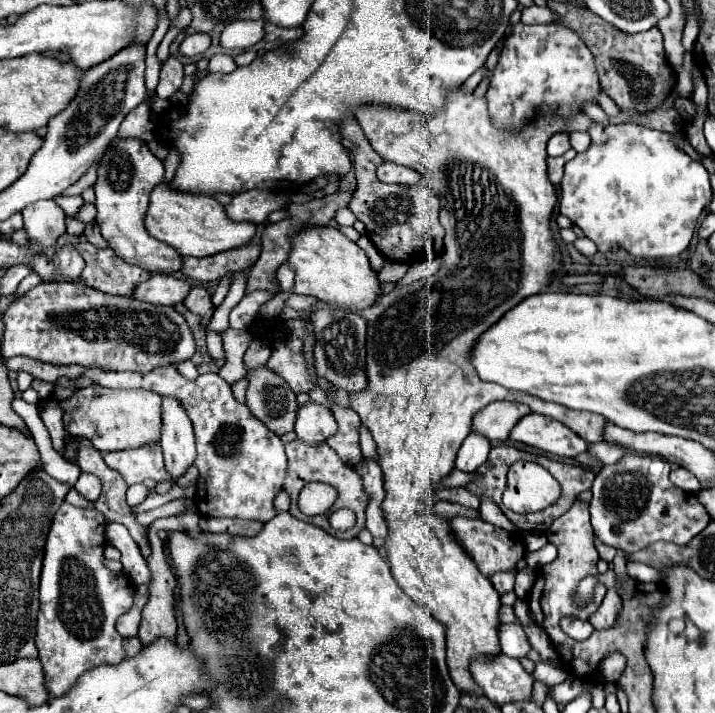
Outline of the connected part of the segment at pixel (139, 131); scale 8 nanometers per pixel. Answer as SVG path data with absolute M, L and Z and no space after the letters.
M145 99L145 103L137 105L137 107L127 115L127 119L121 123L121 131L119 131L117 137L135 137L135 139L141 139L141 141L145 141L145 143L157 139L155 127L153 127L153 123L149 121L149 113L151 113L149 99Z

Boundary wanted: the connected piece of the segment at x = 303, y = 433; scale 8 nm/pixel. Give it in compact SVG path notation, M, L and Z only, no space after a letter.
M309 401L299 407L295 433L305 443L323 443L337 431L337 421L333 411L317 401Z

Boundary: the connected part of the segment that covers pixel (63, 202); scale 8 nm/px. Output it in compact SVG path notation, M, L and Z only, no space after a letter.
M59 195L53 199L63 211L67 217L73 217L79 213L79 209L83 207L83 199L81 197L65 197L65 195Z

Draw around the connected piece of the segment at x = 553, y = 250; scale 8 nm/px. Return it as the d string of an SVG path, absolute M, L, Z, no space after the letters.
M455 87L451 89L447 95L445 95L445 109L437 111L435 115L429 115L425 117L423 113L417 113L417 111L409 111L409 109L399 109L399 107L389 107L389 105L377 105L377 103L367 103L367 105L359 105L357 107L357 121L361 125L361 129L365 131L369 143L373 145L373 149L389 163L397 163L397 165L405 165L413 171L417 171L423 181L433 189L433 193L439 197L441 201L441 211L439 211L439 221L445 229L445 253L443 253L443 265L441 269L431 275L431 277L425 277L421 281L415 281L411 287L405 287L405 289L399 289L399 291L393 291L393 293L387 293L387 295L379 295L377 301L367 307L367 309L355 309L353 313L361 315L367 319L369 327L367 327L367 365L365 365L365 373L367 373L367 387L363 391L357 391L357 393L349 393L349 401L351 401L351 409L359 413L361 417L361 423L369 429L373 441L377 443L377 465L381 465L381 471L383 471L383 481L385 481L385 501L383 501L383 517L385 517L385 523L387 523L387 529L389 529L389 535L385 539L385 549L387 549L387 561L389 561L389 567L393 569L393 577L395 581L399 583L399 587L409 595L413 597L421 607L425 607L437 621L441 621L445 625L445 631L447 631L447 667L449 667L449 673L451 673L451 679L453 683L461 689L461 691L469 691L471 695L481 695L481 691L477 691L477 685L473 683L471 675L469 675L469 659L473 655L489 655L489 653L497 653L501 651L501 647L497 647L497 623L499 623L499 617L497 617L497 611L501 607L499 603L499 593L495 591L495 587L491 585L489 579L485 579L481 575L481 571L477 569L475 561L469 557L469 553L463 549L463 545L457 541L457 537L453 535L451 527L449 527L449 521L443 519L443 517L435 517L431 513L431 507L427 507L427 499L441 489L441 483L443 479L453 471L455 467L455 457L457 457L457 451L461 447L461 443L465 441L465 437L471 433L471 419L477 411L481 411L483 407L487 407L489 403L493 401L519 401L519 403L525 403L531 407L531 411L535 413L541 413L541 415L547 415L551 419L557 419L561 421L563 425L567 425L573 433L577 433L581 439L589 441L589 443L595 443L595 441L601 441L601 431L603 431L603 425L605 425L605 417L603 415L591 415L587 411L573 411L573 409L567 409L567 407L557 407L555 403L541 403L541 399L529 399L529 395L521 395L519 391L509 391L501 385L493 385L493 383L485 383L481 379L477 379L477 373L473 371L473 367L469 365L469 351L473 347L473 343L477 341L477 337L487 331L495 321L499 321L509 309L513 309L517 303L521 303L525 297L529 295L535 295L543 289L543 285L549 283L549 275L553 271L559 269L559 251L557 251L557 243L553 241L551 237L551 231L549 231L549 221L551 221L551 213L555 209L555 203L557 203L557 195L555 195L555 187L549 183L545 171L547 171L547 165L545 165L545 159L547 159L547 151L545 151L545 145L549 141L549 137L557 131L587 131L591 119L585 115L585 113L577 113L577 115L569 115L569 117L561 117L561 115L555 115L555 113L547 113L547 115L539 115L533 119L533 123L521 127L517 133L511 131L511 129L497 129L493 123L491 123L491 115L489 115L489 109L487 109L487 99L485 97L477 97L475 93L463 93L461 87Z

